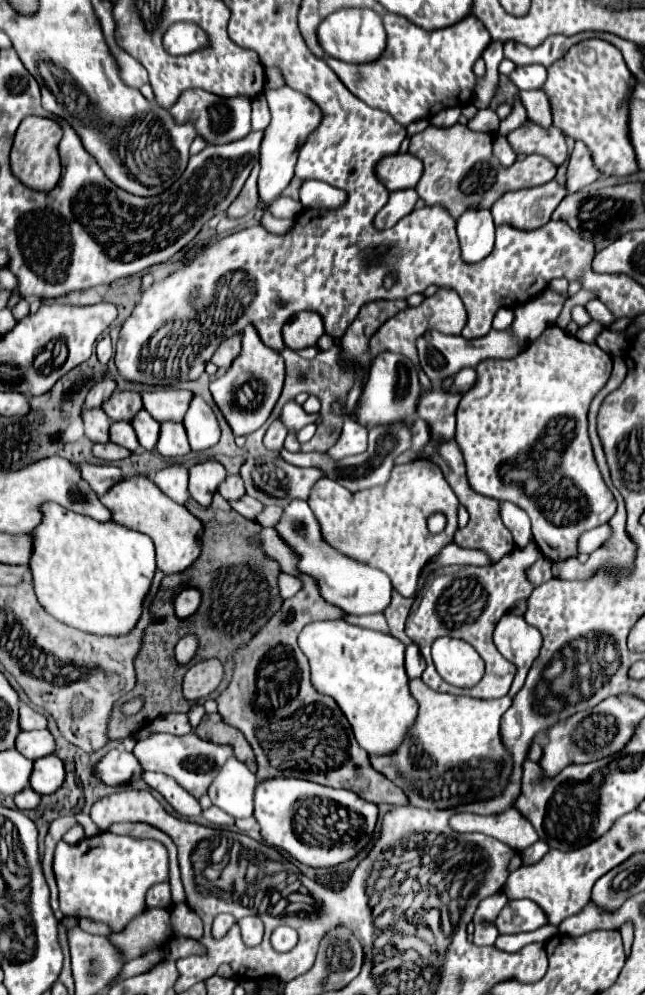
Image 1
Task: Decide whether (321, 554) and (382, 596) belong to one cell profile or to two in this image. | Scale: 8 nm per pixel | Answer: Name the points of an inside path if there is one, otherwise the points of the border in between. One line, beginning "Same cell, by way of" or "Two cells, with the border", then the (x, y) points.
Same cell, by way of (364, 589)

